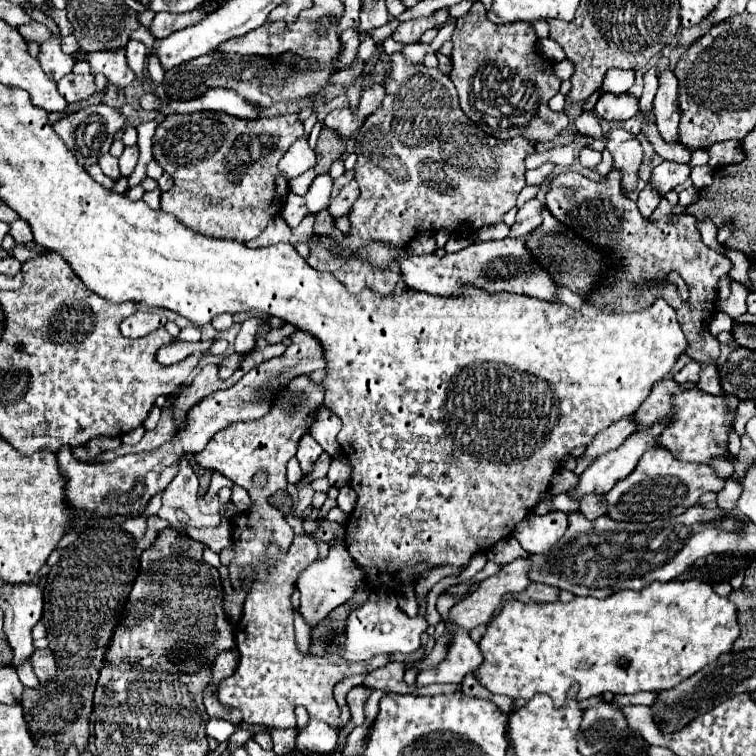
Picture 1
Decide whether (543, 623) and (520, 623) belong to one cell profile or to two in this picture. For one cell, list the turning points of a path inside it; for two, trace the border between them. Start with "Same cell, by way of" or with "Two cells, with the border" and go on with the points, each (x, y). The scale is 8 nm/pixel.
Same cell, by way of (531, 620)

